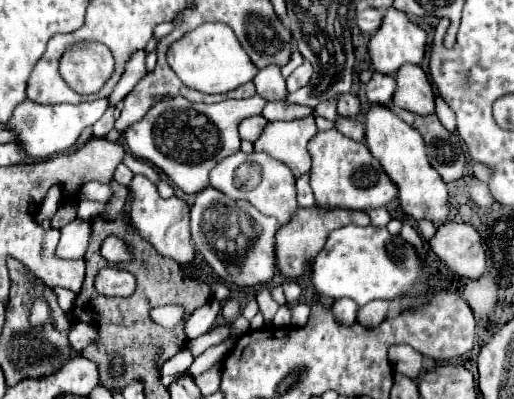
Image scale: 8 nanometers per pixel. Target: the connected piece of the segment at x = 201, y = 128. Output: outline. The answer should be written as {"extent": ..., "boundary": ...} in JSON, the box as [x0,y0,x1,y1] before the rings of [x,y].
{"extent":[124,95,266,193],"boundary":[[[254,95],[250,99],[228,99],[222,103],[190,103],[184,97],[164,99],[148,111],[148,115],[124,131],[124,139],[134,157],[154,163],[184,193],[198,193],[208,187],[208,173],[224,157],[240,151],[238,125],[242,119],[260,115],[266,99]]]}

